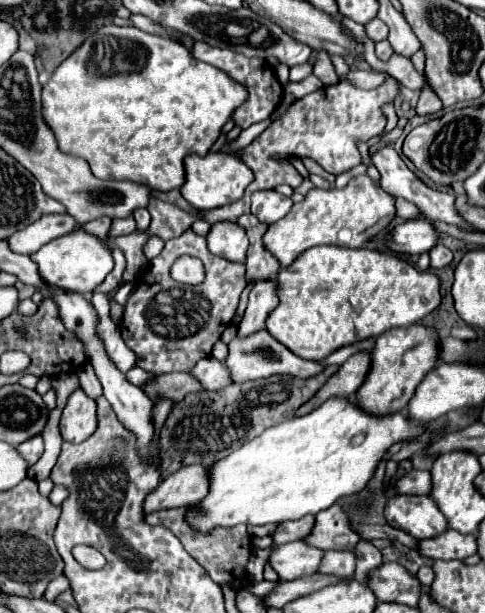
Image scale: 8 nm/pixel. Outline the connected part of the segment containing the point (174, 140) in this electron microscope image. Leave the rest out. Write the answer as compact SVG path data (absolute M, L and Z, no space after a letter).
M105 25L105 27L97 29L71 57L67 57L55 69L53 77L43 87L43 115L45 115L45 121L49 123L51 131L55 133L59 151L67 153L67 155L73 155L73 157L85 159L89 163L89 167L91 167L91 171L93 171L95 177L99 177L99 179L115 179L115 181L133 181L133 183L141 183L141 185L147 185L147 187L157 189L157 191L171 191L171 189L179 189L181 183L185 181L183 157L191 155L191 153L207 155L209 149L211 149L211 145L221 135L221 127L231 119L233 111L237 107L241 107L241 103L247 101L247 97L249 97L249 91L247 91L245 85L233 81L221 69L217 69L217 67L213 67L209 63L197 61L185 45L175 43L173 39L167 39L167 37L159 37L159 35L151 35L151 33L139 31L137 27Z

